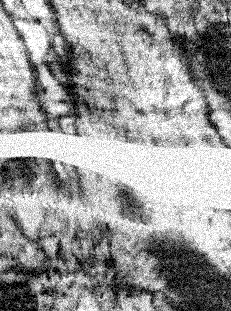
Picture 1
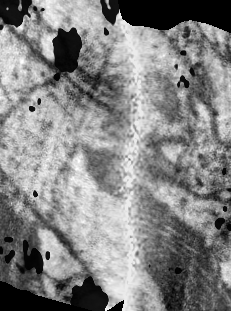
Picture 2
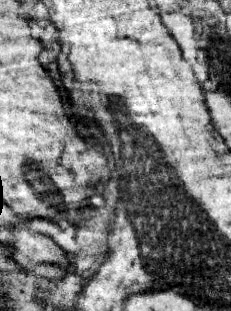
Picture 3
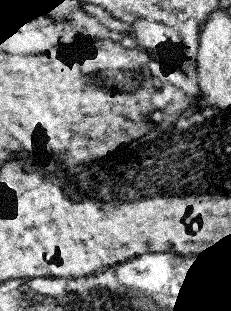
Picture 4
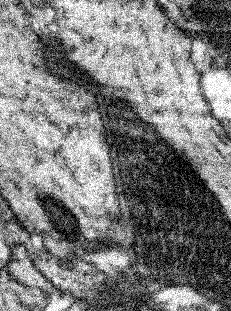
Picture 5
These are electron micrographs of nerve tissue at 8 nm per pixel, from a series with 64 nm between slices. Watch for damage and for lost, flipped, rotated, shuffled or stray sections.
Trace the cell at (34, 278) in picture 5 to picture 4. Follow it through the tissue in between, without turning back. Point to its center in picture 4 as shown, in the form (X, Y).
(128, 5)

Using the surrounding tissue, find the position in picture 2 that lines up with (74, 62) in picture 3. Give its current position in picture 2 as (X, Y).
(44, 73)

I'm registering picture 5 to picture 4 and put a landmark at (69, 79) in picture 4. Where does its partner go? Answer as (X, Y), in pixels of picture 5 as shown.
(16, 165)

